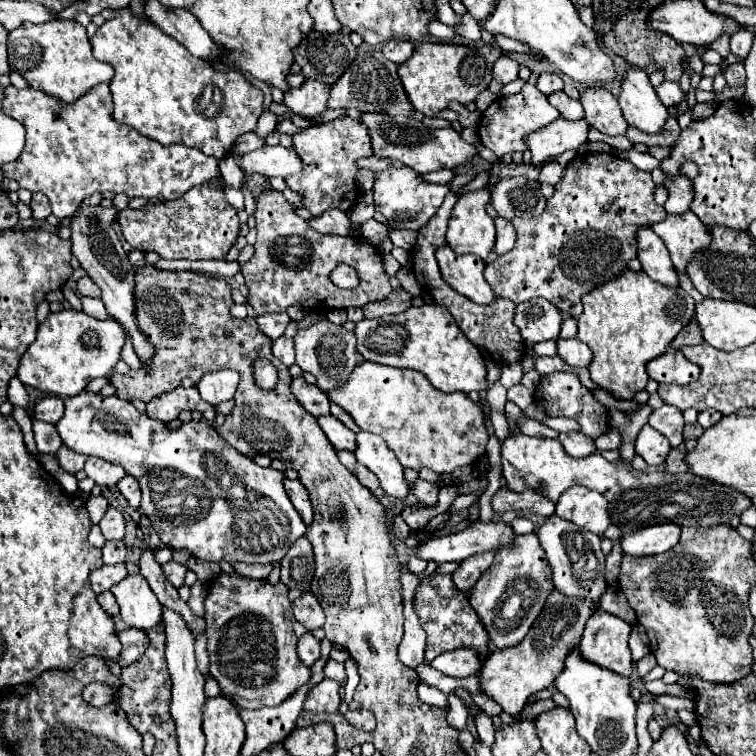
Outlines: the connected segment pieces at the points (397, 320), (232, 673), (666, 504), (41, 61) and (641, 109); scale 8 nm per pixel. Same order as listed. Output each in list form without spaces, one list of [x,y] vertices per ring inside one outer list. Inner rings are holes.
[[[424,304],[420,308],[410,306],[396,316],[362,320],[356,324],[354,334],[358,342],[356,348],[368,362],[418,370],[430,380],[434,388],[442,392],[488,390],[484,358],[456,326],[456,320],[448,308],[440,304]]]
[[[226,574],[216,576],[208,584],[206,598],[206,636],[210,652],[210,674],[218,680],[222,694],[232,698],[288,698],[298,686],[304,686],[310,680],[310,668],[304,666],[296,652],[296,634],[292,632],[294,614],[292,602],[286,598],[288,588],[284,584],[268,584],[266,580],[252,578],[232,578]]]
[[[508,436],[502,444],[502,474],[508,480],[508,488],[514,492],[524,492],[528,488],[540,488],[550,500],[558,500],[558,496],[574,486],[574,484],[582,484],[590,490],[600,492],[608,504],[610,504],[610,520],[614,526],[618,526],[622,530],[622,536],[636,532],[640,528],[646,526],[654,526],[654,524],[664,524],[664,522],[674,522],[678,526],[700,526],[700,528],[710,528],[716,524],[730,524],[734,516],[740,516],[744,510],[748,510],[752,506],[752,500],[744,494],[740,494],[734,488],[728,488],[724,484],[716,484],[716,482],[708,482],[702,476],[696,476],[692,472],[686,474],[668,474],[668,472],[638,472],[632,468],[632,462],[618,458],[616,462],[608,462],[606,458],[602,458],[602,454],[592,454],[586,456],[582,460],[576,460],[572,456],[568,456],[562,448],[562,444],[558,440],[550,440],[550,438],[532,438],[532,436]]]
[[[50,20],[46,24],[20,24],[8,34],[8,62],[12,72],[22,74],[32,88],[60,102],[76,102],[96,84],[110,82],[114,68],[92,56],[86,28],[76,20]]]
[[[632,68],[626,72],[618,102],[626,122],[632,128],[638,128],[648,134],[662,132],[666,120],[670,118],[668,108],[660,102],[644,70]]]

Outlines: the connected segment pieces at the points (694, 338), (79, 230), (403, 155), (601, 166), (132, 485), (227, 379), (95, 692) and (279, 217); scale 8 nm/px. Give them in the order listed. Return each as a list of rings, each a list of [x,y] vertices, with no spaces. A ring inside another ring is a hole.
[[[696,318],[690,320],[690,324],[680,330],[680,334],[676,336],[676,340],[672,342],[672,348],[678,350],[680,346],[694,346],[694,344],[702,344],[704,338],[702,338],[702,332],[700,332],[700,326],[696,324]]]
[[[100,204],[98,206],[80,206],[70,222],[72,254],[78,258],[80,266],[86,270],[86,274],[92,280],[96,280],[96,284],[100,286],[102,302],[106,306],[108,316],[118,320],[128,330],[132,344],[134,344],[134,350],[136,350],[136,356],[142,362],[148,362],[156,350],[154,350],[152,342],[148,340],[148,336],[144,334],[144,330],[140,330],[138,322],[136,322],[136,300],[134,300],[136,270],[130,264],[128,252],[122,248],[122,242],[112,226],[116,222],[116,216],[118,216],[116,206],[108,206],[108,208],[104,208]]]
[[[362,114],[360,118],[368,128],[372,128],[372,148],[374,156],[378,158],[392,158],[400,160],[408,168],[416,170],[418,174],[442,170],[442,168],[456,168],[464,166],[478,154],[474,144],[462,140],[462,136],[454,128],[430,130],[416,118],[406,116],[384,116],[384,114]]]
[[[580,154],[580,156],[576,156],[576,158],[566,166],[566,172],[564,172],[562,180],[554,186],[556,192],[554,192],[554,196],[546,202],[546,210],[544,210],[538,218],[534,218],[534,220],[524,220],[524,218],[512,220],[512,224],[514,224],[514,228],[516,228],[516,246],[514,246],[508,254],[504,254],[504,256],[500,256],[498,260],[486,264],[486,272],[484,272],[486,282],[490,284],[490,288],[494,290],[494,294],[500,296],[500,298],[508,298],[508,300],[520,304],[520,302],[524,302],[524,300],[540,298],[540,296],[542,296],[542,298],[550,300],[552,304],[556,304],[562,312],[568,312],[568,314],[572,314],[574,318],[578,318],[578,316],[582,314],[582,302],[580,302],[580,298],[582,298],[584,294],[592,292],[594,288],[598,288],[598,286],[610,282],[610,280],[614,280],[614,278],[618,278],[618,276],[622,276],[622,272],[626,270],[628,262],[636,258],[636,254],[638,254],[636,232],[638,232],[640,228],[650,228],[654,220],[664,220],[666,210],[664,210],[664,206],[658,206],[658,204],[654,202],[654,188],[656,188],[656,186],[654,186],[652,178],[650,178],[650,172],[644,172],[644,170],[636,168],[632,162],[628,162],[628,160],[624,160],[624,158],[618,158],[618,156],[614,156],[614,154]]]
[[[124,476],[124,478],[116,484],[116,488],[120,490],[120,494],[128,500],[128,504],[130,504],[132,508],[138,508],[138,506],[140,506],[140,486],[138,486],[138,482],[136,482],[134,476]]]
[[[218,370],[218,372],[204,374],[202,380],[198,382],[198,390],[200,390],[200,396],[202,396],[206,402],[218,406],[220,402],[234,398],[238,380],[240,380],[240,374],[238,374],[238,372]]]
[[[98,682],[88,684],[88,686],[84,688],[82,696],[84,696],[84,700],[86,700],[88,704],[92,704],[92,706],[104,706],[104,704],[116,700],[116,698],[114,698],[114,692],[112,692],[108,686],[98,684]]]
[[[270,190],[256,200],[256,252],[250,262],[242,266],[242,276],[248,286],[248,302],[256,314],[286,312],[290,306],[300,306],[306,312],[324,314],[336,308],[364,306],[368,302],[384,300],[392,286],[382,264],[382,254],[368,242],[344,236],[328,236],[316,232],[306,220],[302,220],[294,206],[286,202],[282,192]],[[338,264],[350,264],[360,278],[360,284],[352,290],[342,290],[332,284],[330,274]]]

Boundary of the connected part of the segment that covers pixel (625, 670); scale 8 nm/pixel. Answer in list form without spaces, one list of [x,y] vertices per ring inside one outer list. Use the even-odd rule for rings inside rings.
[[[598,608],[584,628],[580,642],[582,658],[628,678],[632,674],[632,658],[628,648],[630,630],[632,626],[622,618]]]

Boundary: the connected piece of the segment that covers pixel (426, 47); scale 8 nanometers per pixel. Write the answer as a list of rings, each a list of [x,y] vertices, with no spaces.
[[[424,42],[414,48],[412,58],[398,66],[398,76],[412,100],[412,106],[424,116],[436,118],[442,110],[448,110],[450,102],[470,104],[476,94],[486,90],[492,82],[494,62],[504,54],[494,46],[458,46],[458,44],[430,44]]]

